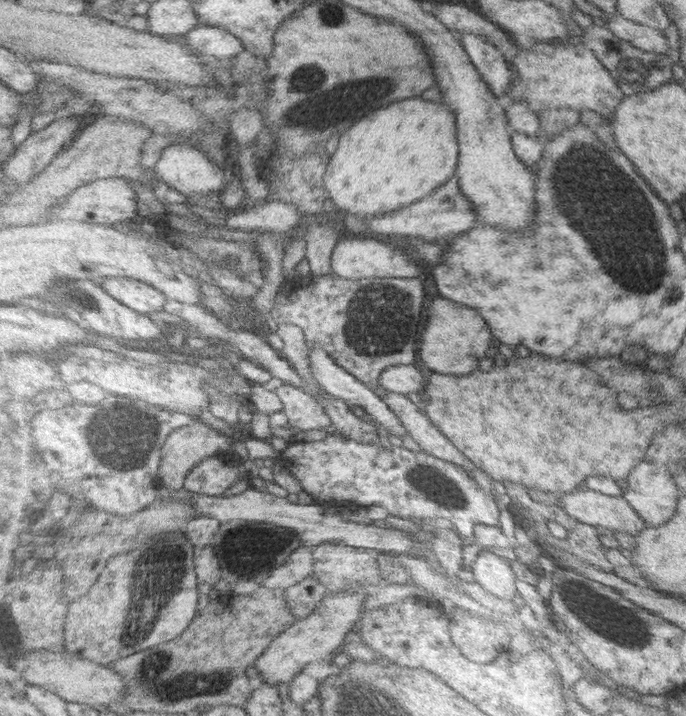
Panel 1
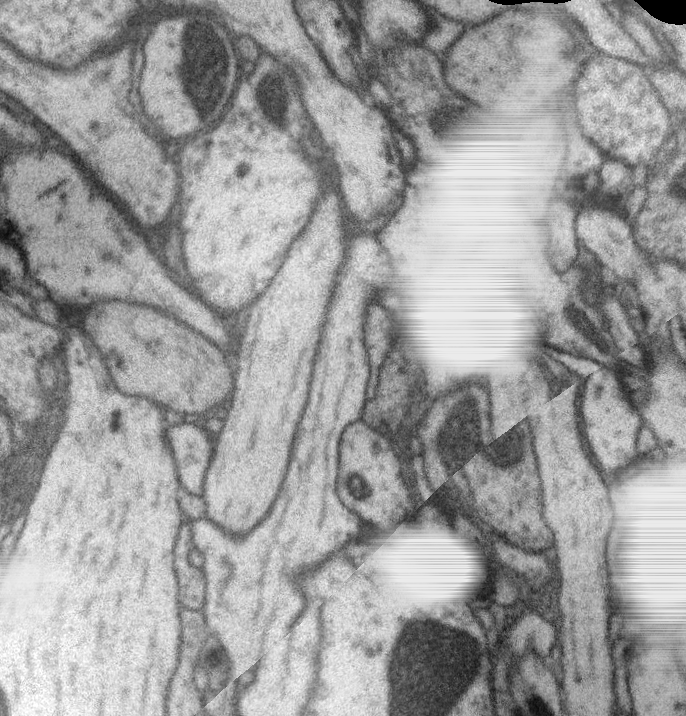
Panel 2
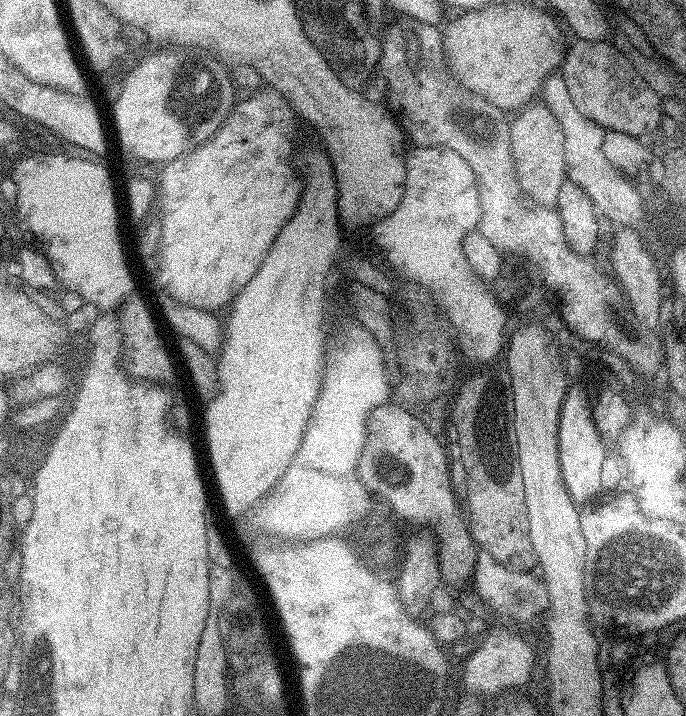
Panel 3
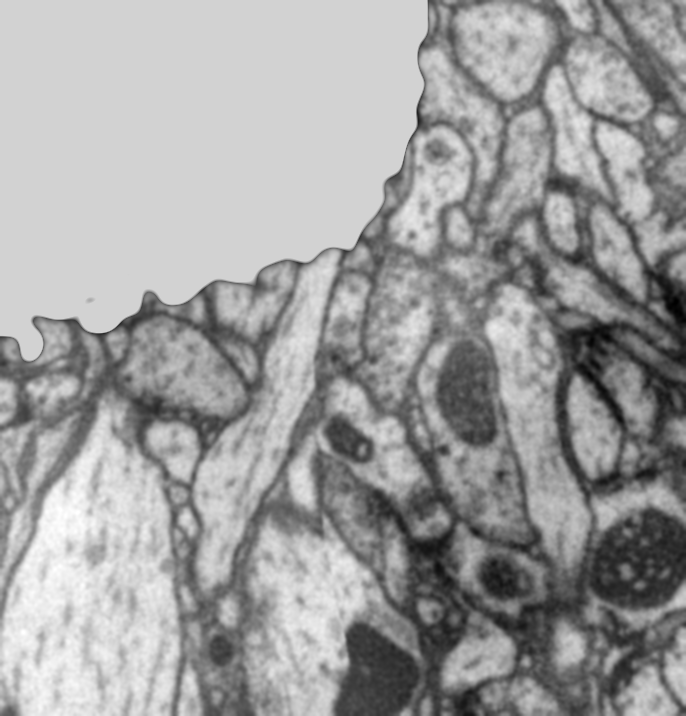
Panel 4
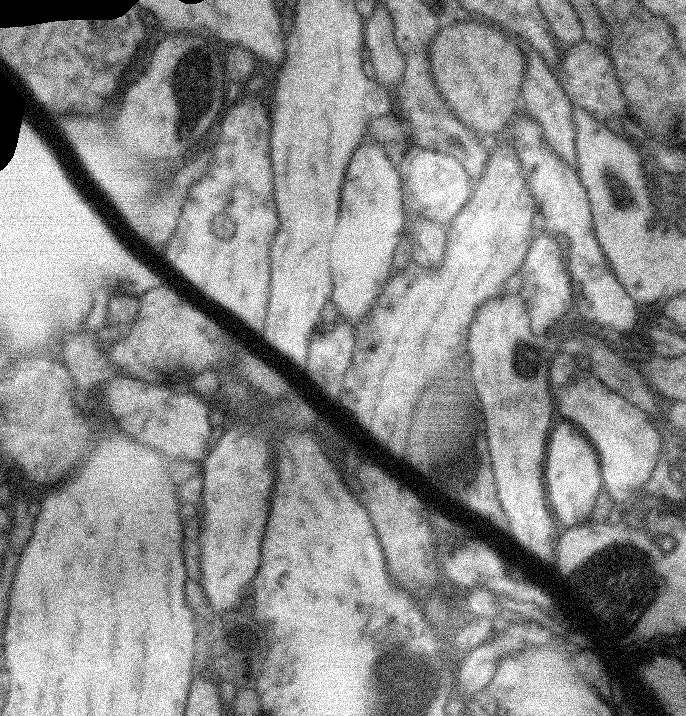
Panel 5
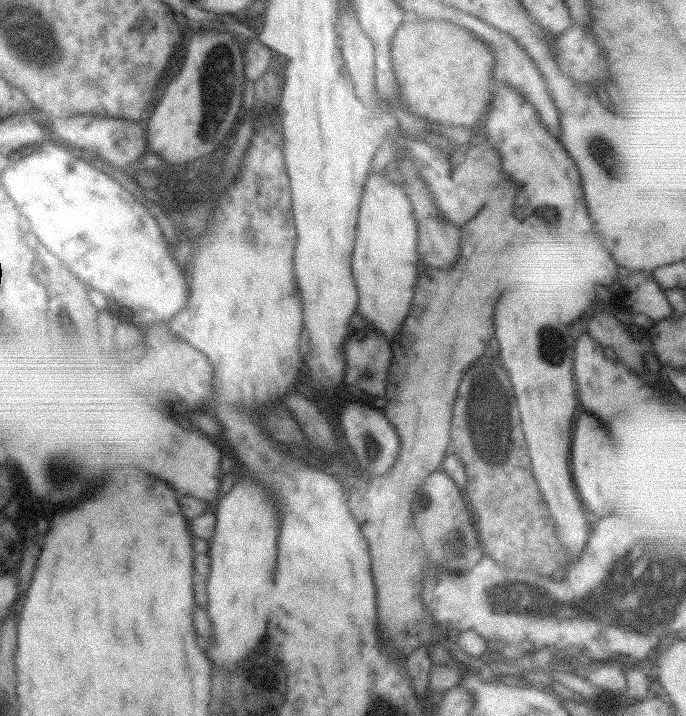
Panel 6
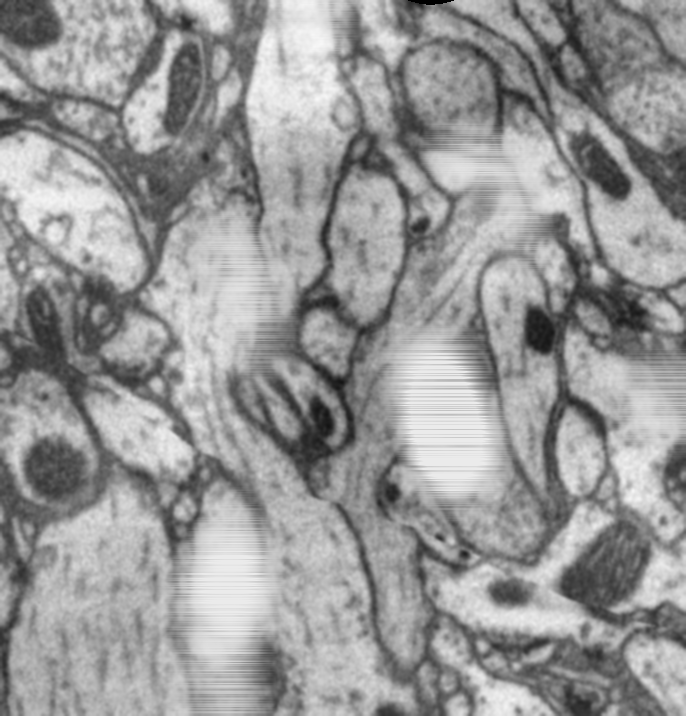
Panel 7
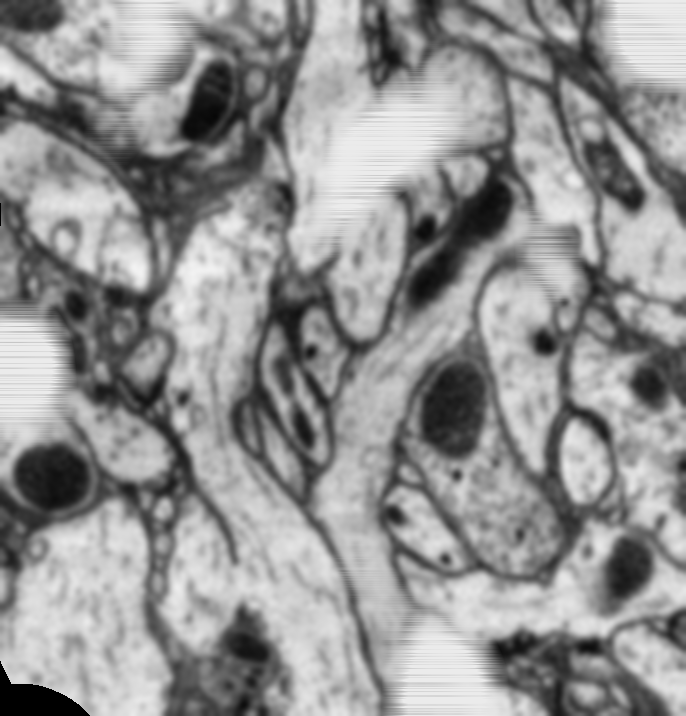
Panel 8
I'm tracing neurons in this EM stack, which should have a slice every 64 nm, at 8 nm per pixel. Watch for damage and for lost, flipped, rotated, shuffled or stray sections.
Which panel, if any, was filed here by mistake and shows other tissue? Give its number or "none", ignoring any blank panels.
1

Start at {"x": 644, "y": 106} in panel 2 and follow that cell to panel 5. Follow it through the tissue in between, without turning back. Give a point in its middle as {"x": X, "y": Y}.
{"x": 589, "y": 78}

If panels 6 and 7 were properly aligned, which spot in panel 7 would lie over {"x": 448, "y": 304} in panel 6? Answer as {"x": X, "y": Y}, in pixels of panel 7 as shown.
{"x": 440, "y": 277}

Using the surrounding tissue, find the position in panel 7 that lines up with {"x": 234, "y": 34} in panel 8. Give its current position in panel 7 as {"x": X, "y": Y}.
{"x": 200, "y": 14}

